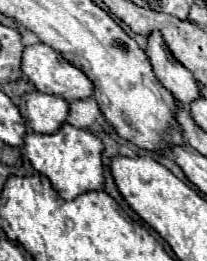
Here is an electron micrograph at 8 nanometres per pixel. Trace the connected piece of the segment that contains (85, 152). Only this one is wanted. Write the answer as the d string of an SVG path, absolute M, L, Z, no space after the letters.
M64 124L54 134L36 134L28 132L24 138L24 156L32 166L50 178L52 186L64 200L74 200L76 196L92 190L104 188L104 166L102 166L104 142L94 136L90 130L80 130L70 124Z

